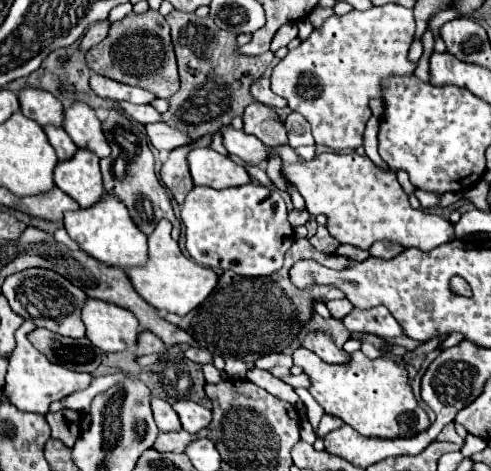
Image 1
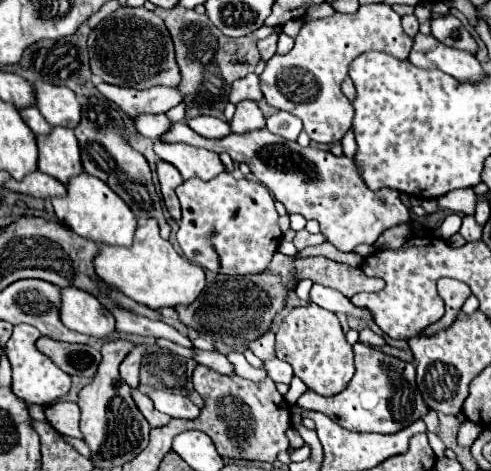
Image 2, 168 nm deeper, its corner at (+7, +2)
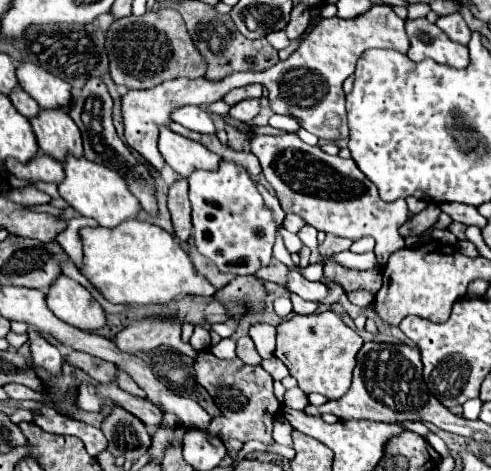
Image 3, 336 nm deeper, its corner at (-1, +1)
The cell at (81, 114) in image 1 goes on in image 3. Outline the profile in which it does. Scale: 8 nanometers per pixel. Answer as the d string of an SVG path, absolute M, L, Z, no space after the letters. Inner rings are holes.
M20 62L16 66L16 78L20 88L26 90L40 108L62 108L68 112L68 106L72 102L72 90L58 76L52 76L48 70L36 64Z

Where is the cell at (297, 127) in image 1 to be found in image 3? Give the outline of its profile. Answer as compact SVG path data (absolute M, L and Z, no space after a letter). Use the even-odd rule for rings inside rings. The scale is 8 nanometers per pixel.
M274 114L270 118L270 126L280 130L280 132L296 132L300 128L292 116L280 116L280 114Z

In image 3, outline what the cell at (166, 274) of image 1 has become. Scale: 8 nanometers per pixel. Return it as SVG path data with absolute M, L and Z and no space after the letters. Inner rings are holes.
M126 220L116 228L82 228L82 268L88 282L112 304L168 304L180 294L210 298L218 290L202 278L176 238L160 226Z

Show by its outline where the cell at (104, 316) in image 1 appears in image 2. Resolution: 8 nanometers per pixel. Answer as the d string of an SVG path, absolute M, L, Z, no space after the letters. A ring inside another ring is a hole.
M76 287L62 289L60 319L68 329L92 339L106 339L116 331L114 315L94 295Z

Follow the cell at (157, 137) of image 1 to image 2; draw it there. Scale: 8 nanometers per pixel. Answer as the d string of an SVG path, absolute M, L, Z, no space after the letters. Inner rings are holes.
M172 123L172 127L158 137L162 143L188 143L192 147L202 147L214 153L230 153L238 163L250 165L254 177L266 185L272 195L284 203L288 213L300 213L306 219L316 219L320 231L336 249L354 251L360 243L374 243L386 229L396 225L412 225L416 231L422 231L416 221L410 217L410 209L400 201L400 193L384 187L384 191L368 191L364 179L360 179L360 167L356 161L346 155L332 155L330 151L300 147L290 143L268 129L250 131L244 135L230 133L224 139L206 139L192 131L186 123Z

